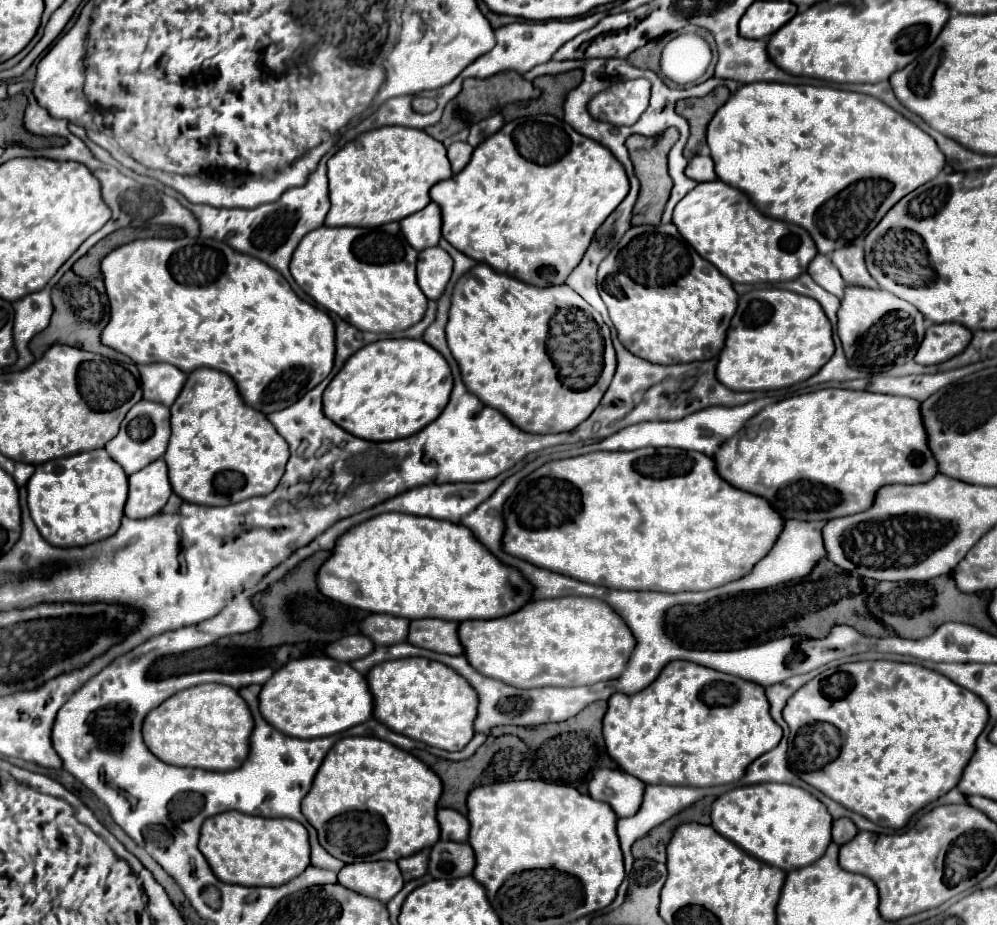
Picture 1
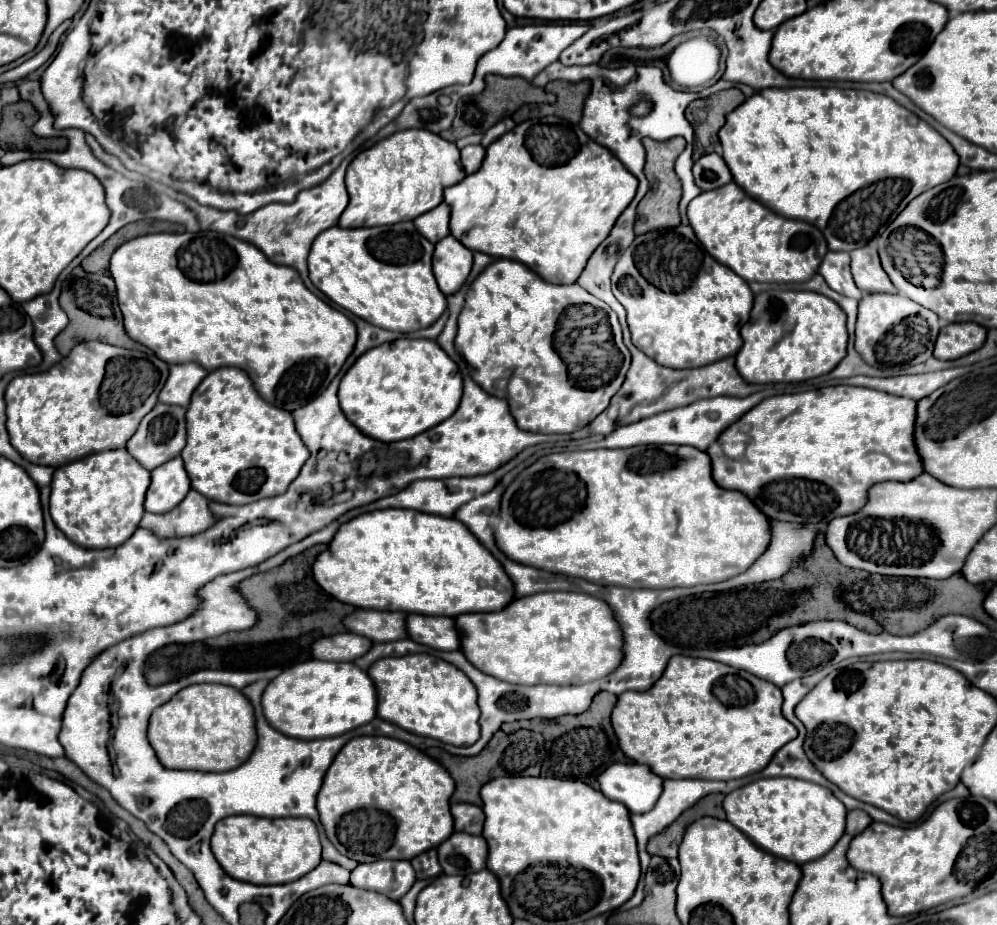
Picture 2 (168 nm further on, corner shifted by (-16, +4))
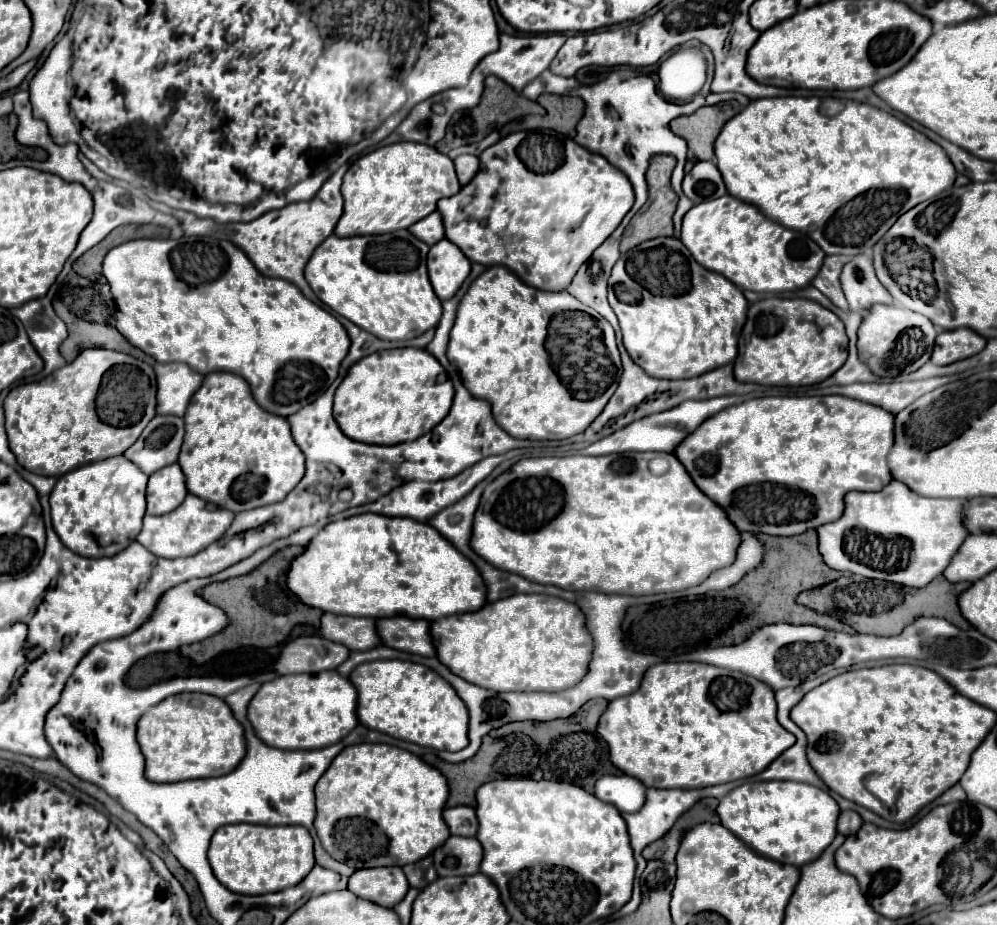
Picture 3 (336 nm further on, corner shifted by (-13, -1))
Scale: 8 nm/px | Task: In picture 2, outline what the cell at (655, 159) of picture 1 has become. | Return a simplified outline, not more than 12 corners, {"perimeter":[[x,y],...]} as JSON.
{"perimeter":[[644,137],[650,191],[638,203],[636,235],[680,225],[674,161],[686,139]]}

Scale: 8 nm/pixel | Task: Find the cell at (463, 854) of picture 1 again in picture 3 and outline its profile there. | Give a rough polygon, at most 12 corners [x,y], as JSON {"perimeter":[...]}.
{"perimeter":[[449,836],[433,852],[439,876],[479,872],[477,838]]}

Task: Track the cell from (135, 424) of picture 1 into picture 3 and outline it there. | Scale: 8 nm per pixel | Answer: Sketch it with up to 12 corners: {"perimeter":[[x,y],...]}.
{"perimeter":[[155,416],[125,458],[145,474],[177,462],[183,418]]}

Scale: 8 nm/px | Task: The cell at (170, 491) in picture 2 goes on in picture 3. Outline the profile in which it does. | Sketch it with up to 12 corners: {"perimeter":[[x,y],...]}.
{"perimeter":[[179,464],[149,476],[147,514],[167,514],[187,496]]}

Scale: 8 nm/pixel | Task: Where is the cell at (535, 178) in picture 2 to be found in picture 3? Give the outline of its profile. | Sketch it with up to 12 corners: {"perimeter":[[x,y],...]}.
{"perimeter":[[555,130],[509,134],[437,204],[445,238],[565,290],[633,206]]}

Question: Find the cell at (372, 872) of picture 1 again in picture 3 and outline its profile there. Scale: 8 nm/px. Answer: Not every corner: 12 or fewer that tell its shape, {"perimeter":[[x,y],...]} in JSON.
{"perimeter":[[399,866],[365,868],[349,878],[349,890],[393,908],[407,890]]}

